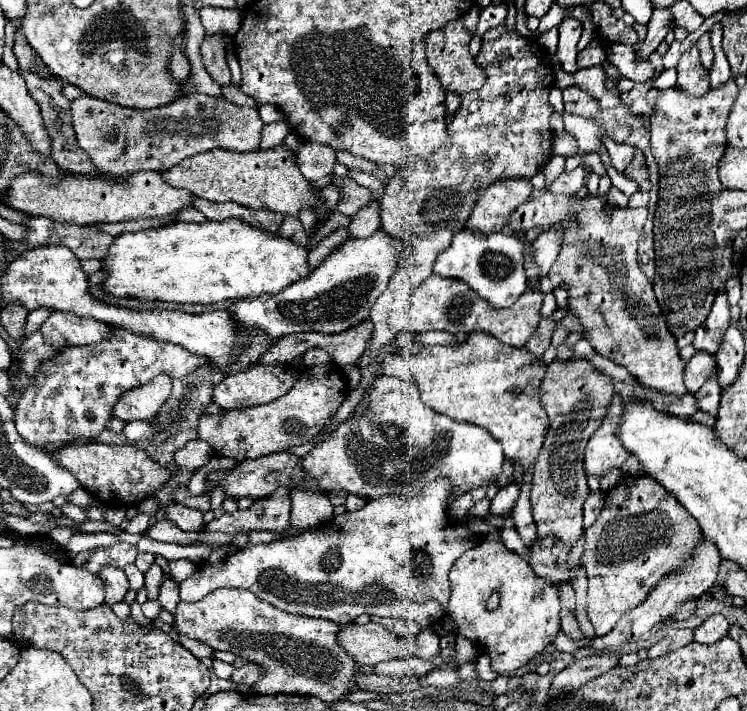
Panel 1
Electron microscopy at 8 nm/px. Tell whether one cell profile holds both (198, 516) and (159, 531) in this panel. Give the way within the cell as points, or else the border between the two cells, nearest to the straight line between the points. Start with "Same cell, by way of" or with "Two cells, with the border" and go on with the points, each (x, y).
Two cells, with the border (166, 519), (168, 521), (172, 521), (172, 523), (174, 523), (174, 525), (176, 525), (176, 527), (179, 527), (182, 531), (199, 532)

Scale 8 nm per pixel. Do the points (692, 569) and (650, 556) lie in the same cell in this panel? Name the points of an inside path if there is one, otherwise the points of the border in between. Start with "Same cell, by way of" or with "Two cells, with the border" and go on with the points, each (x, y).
Two cells, with the border (647, 597), (664, 575), (667, 575), (670, 571), (675, 571), (681, 564), (684, 564), (684, 561), (690, 556), (694, 547), (698, 546), (703, 536)

